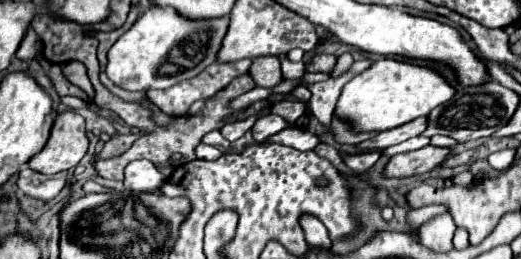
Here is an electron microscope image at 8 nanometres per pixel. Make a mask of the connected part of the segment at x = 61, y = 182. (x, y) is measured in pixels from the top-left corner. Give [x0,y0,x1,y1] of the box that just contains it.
[16,165,66,201]

